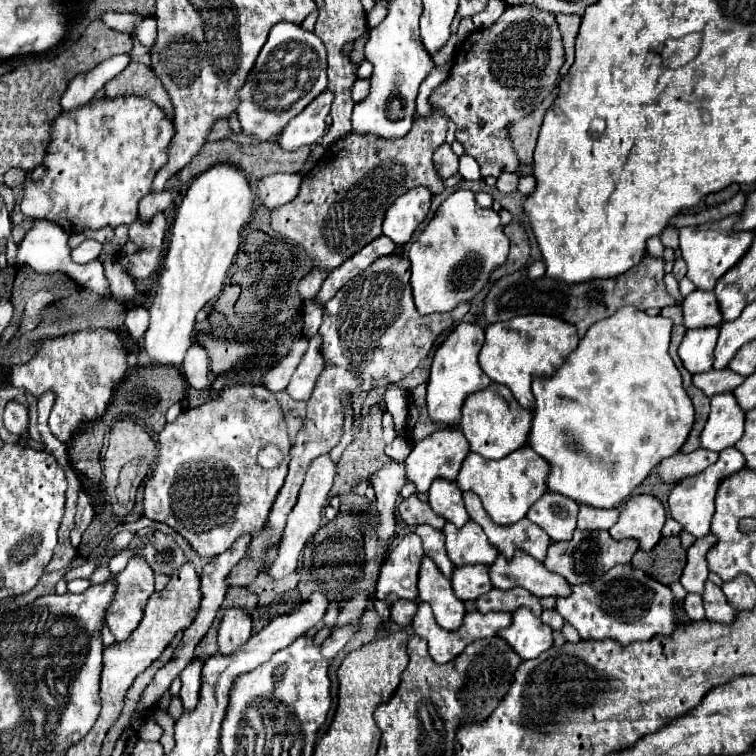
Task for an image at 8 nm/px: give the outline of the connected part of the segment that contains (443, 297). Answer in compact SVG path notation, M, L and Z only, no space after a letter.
M456 190L450 194L436 210L434 218L428 222L420 238L410 246L410 264L412 264L412 294L414 304L420 314L432 314L432 312L448 312L456 308L460 302L470 302L488 282L488 276L494 268L502 266L506 262L510 248L510 240L504 234L504 226L500 222L500 216L494 210L480 208L476 204L472 190Z

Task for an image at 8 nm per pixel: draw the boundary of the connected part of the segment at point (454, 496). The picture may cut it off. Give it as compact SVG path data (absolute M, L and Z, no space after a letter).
M442 478L434 480L428 492L428 502L436 514L444 516L448 522L454 522L458 528L470 520L464 506L462 490L456 486L456 482L442 480Z

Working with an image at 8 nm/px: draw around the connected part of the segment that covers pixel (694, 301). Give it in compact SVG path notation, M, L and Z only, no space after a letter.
M694 290L682 302L684 310L684 326L686 328L706 328L706 326L720 326L720 304L716 302L714 292Z

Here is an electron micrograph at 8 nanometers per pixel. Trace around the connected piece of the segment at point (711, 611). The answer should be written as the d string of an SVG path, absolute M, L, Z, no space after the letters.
M706 582L706 592L704 592L704 608L706 608L706 618L712 622L734 622L736 618L736 610L728 604L728 600L724 598L722 588L718 588L712 582Z

